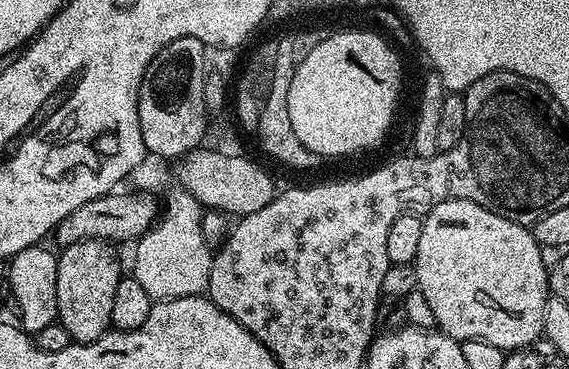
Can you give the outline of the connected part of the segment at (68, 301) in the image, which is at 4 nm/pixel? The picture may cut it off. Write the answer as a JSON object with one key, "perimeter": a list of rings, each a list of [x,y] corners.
{"perimeter":[[[87,239],[78,241],[74,245],[63,248],[59,252],[58,265],[58,322],[70,333],[72,342],[89,343],[102,337],[112,327],[110,309],[114,302],[114,289],[118,289],[118,281],[122,278],[120,263],[116,260],[117,248],[113,244],[105,243],[102,239]]]}

